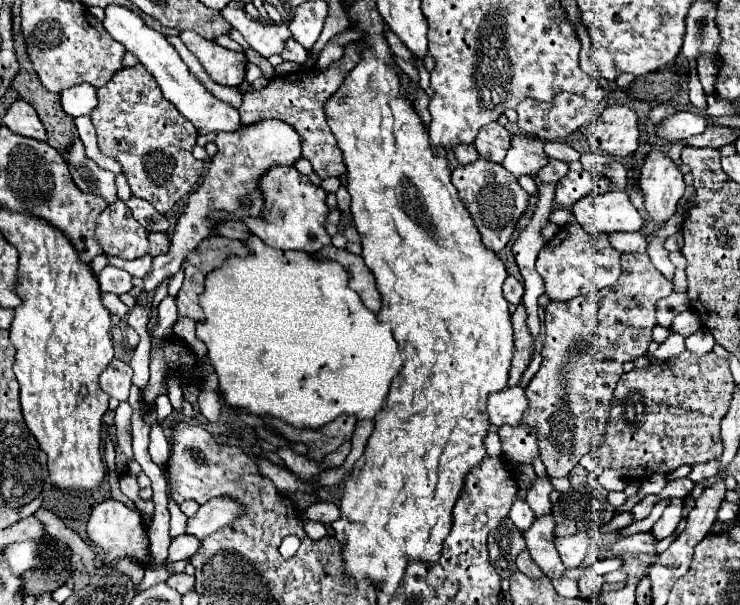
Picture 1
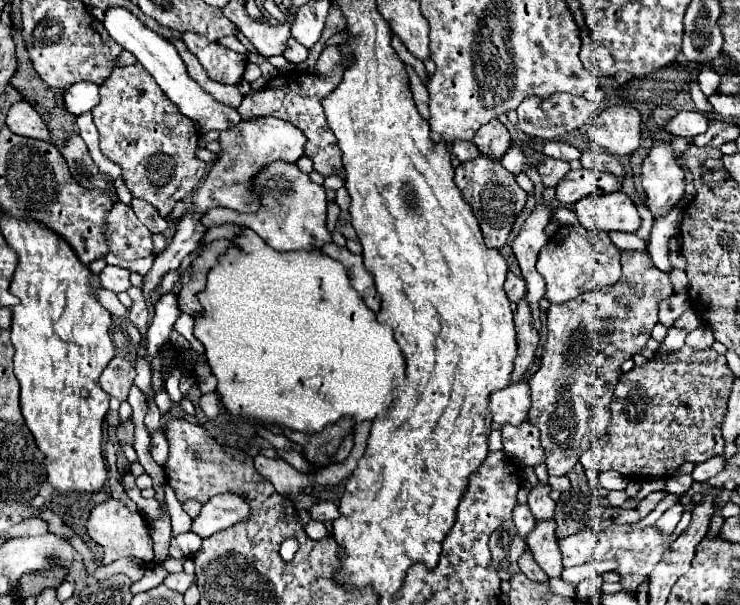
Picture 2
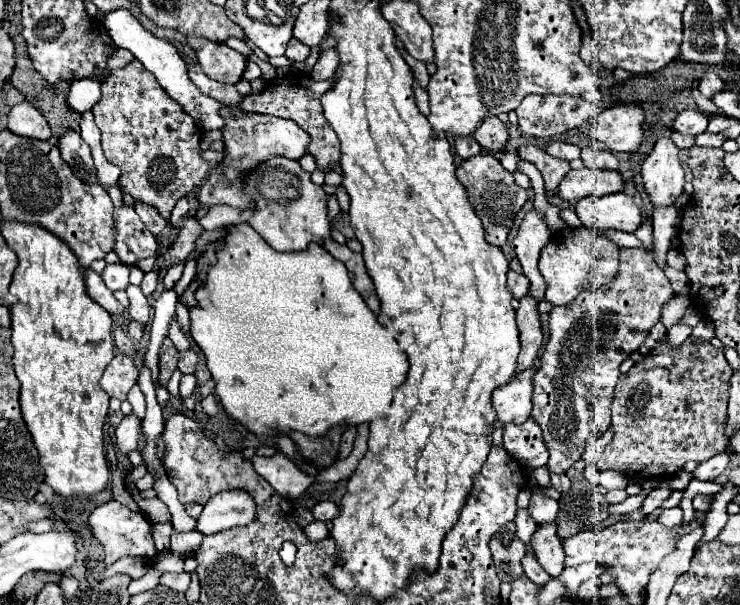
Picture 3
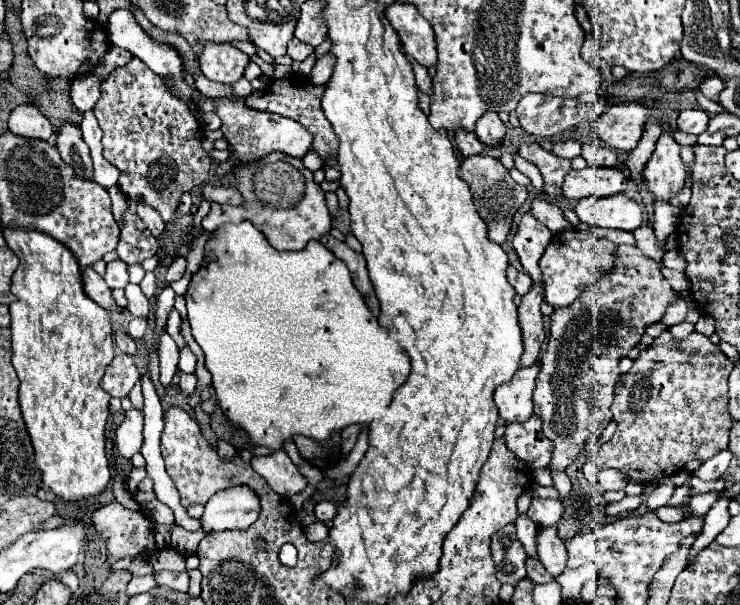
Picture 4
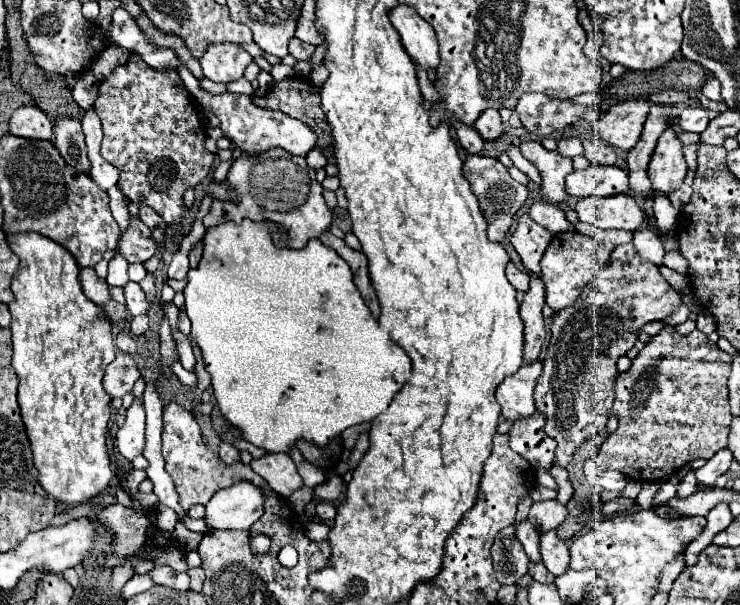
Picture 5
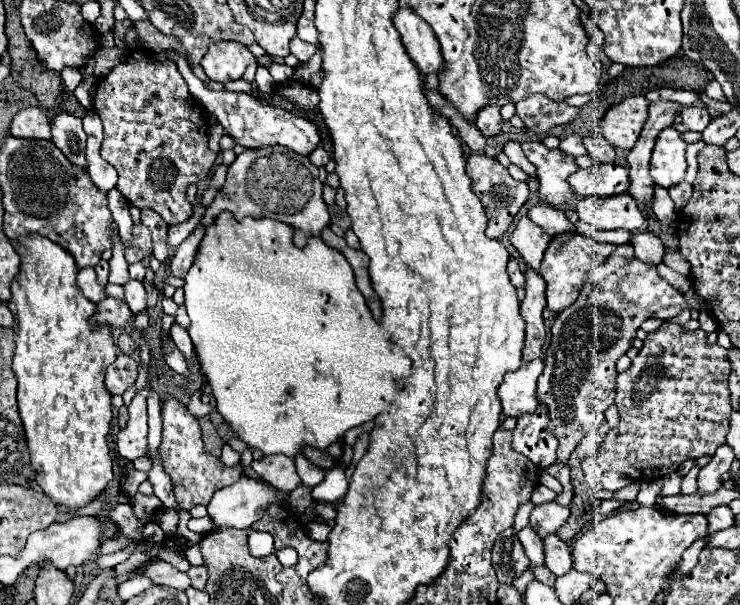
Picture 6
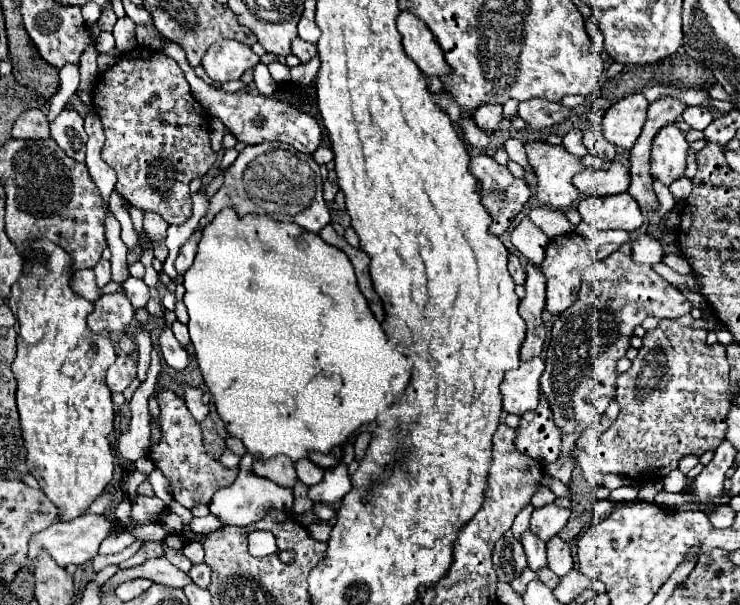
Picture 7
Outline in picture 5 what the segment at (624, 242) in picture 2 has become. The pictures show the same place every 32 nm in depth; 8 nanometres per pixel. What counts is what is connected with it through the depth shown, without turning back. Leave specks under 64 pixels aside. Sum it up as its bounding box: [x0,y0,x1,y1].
[576,222,632,244]

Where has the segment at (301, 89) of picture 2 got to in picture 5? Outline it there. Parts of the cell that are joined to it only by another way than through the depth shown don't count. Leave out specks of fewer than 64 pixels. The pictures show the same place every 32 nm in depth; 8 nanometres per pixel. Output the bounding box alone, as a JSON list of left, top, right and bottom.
[252,76,334,152]

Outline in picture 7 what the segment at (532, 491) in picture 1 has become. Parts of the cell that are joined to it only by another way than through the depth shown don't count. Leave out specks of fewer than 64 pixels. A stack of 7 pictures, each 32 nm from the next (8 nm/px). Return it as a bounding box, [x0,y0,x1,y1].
[530,504,570,542]

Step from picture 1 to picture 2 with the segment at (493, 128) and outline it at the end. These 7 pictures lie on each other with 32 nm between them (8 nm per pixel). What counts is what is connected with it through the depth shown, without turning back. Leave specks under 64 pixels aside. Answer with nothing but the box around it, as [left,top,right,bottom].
[474,120,510,160]

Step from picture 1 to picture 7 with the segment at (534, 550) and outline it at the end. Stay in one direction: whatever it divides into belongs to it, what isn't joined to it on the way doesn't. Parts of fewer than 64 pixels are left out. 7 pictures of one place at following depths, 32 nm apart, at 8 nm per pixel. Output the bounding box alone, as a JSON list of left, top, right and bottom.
[546,536,574,576]

